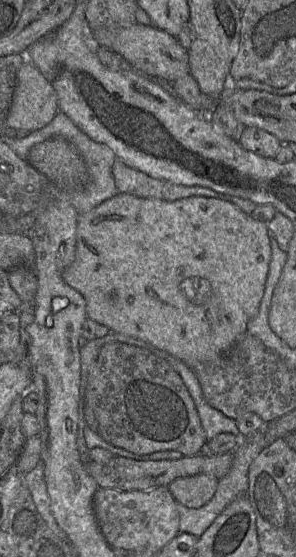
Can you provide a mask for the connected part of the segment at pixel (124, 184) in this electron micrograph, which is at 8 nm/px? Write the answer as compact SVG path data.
M117 157L112 166L112 174L118 193L140 198L174 201L191 196L205 196L229 201L247 214L251 214L257 205L249 199L219 193L207 187L178 185L153 178L129 167Z

